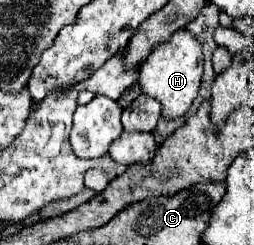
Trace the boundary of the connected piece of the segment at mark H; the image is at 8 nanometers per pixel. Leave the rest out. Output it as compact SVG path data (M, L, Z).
M181 28L177 30L167 42L157 44L153 52L147 56L147 60L141 64L139 72L139 84L141 90L149 96L155 96L163 104L163 116L165 118L177 118L187 112L191 102L197 98L201 74L203 74L203 50L199 40L193 32Z

